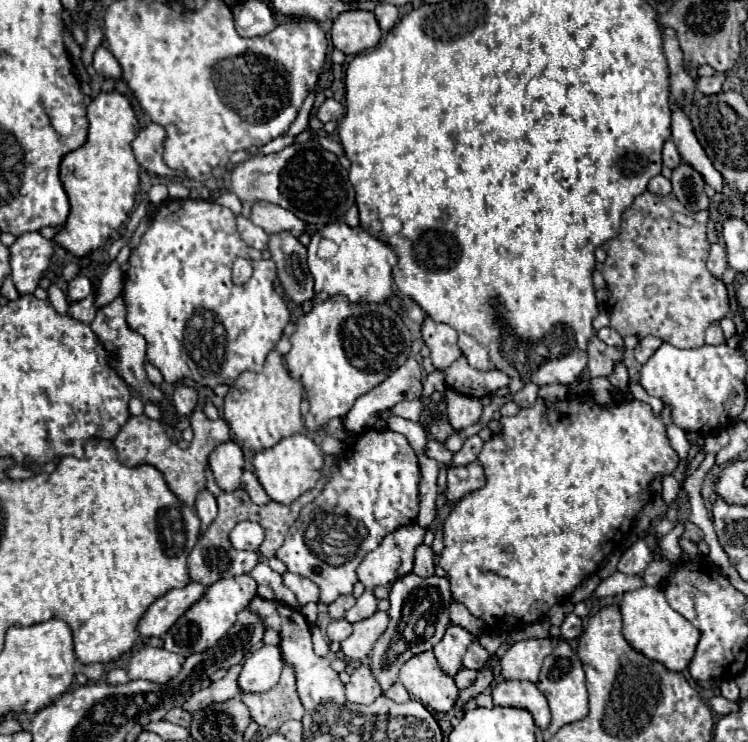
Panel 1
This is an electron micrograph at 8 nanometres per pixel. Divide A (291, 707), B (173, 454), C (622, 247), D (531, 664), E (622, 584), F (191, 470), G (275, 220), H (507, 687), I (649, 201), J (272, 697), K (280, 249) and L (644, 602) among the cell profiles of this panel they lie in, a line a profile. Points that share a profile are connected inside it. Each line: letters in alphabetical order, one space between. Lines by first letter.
A J
B F
C I
D
E
G
H
K
L

